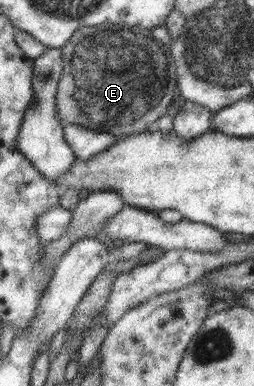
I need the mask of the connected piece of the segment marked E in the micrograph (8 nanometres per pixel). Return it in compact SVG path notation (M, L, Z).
M97 25L97 26L85 26L79 27L71 37L69 41L60 48L60 54L62 59L62 70L60 71L59 79L57 80L56 95L55 95L55 110L58 117L62 122L69 122L79 124L89 130L96 130L99 132L105 132L112 136L127 137L130 134L143 133L145 130L155 126L155 123L159 117L163 116L169 110L169 106L172 103L173 91L176 88L176 71L174 61L169 55L169 50L164 48L159 42L155 41L152 37L150 30L141 28L138 25L133 28L129 25Z

